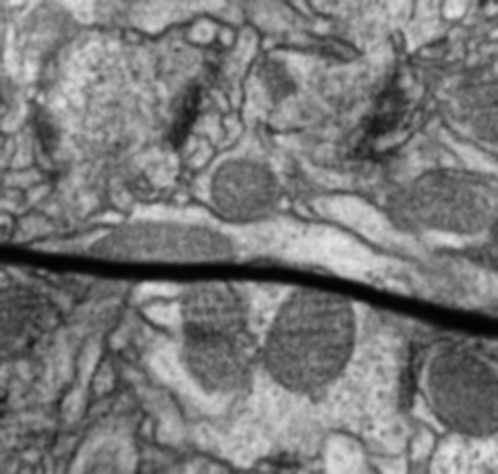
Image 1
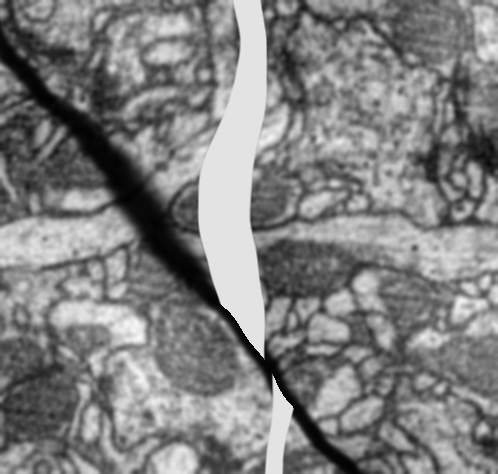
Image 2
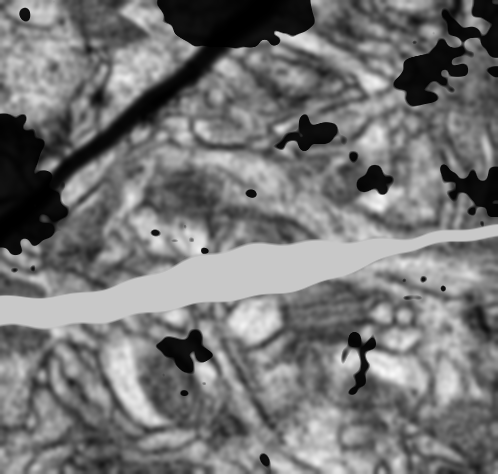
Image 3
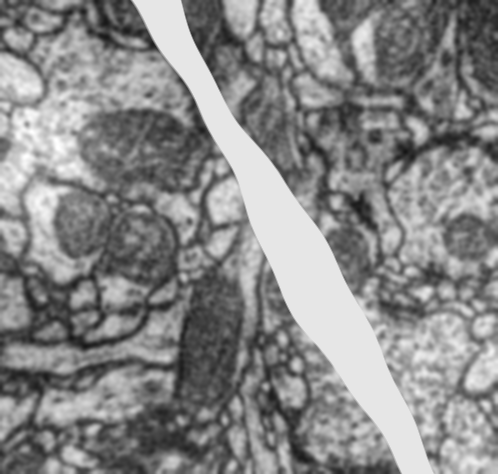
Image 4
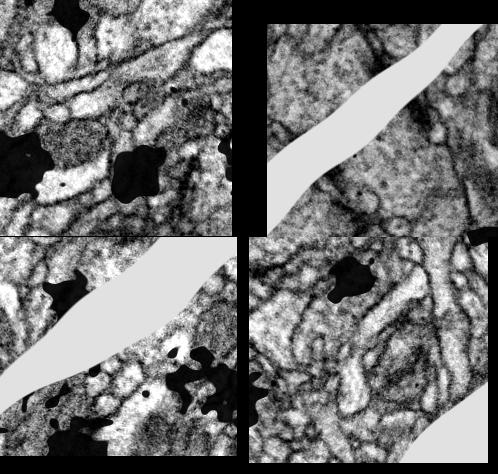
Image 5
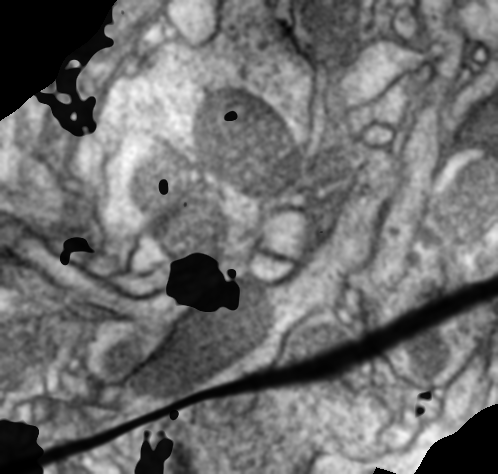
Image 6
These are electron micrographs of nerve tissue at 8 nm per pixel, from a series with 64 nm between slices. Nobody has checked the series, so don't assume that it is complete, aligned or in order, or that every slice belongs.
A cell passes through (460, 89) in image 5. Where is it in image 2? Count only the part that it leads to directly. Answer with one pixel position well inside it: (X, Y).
(312, 206)

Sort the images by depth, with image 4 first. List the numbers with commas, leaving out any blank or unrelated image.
4, 6, 1, 2, 3, 5

